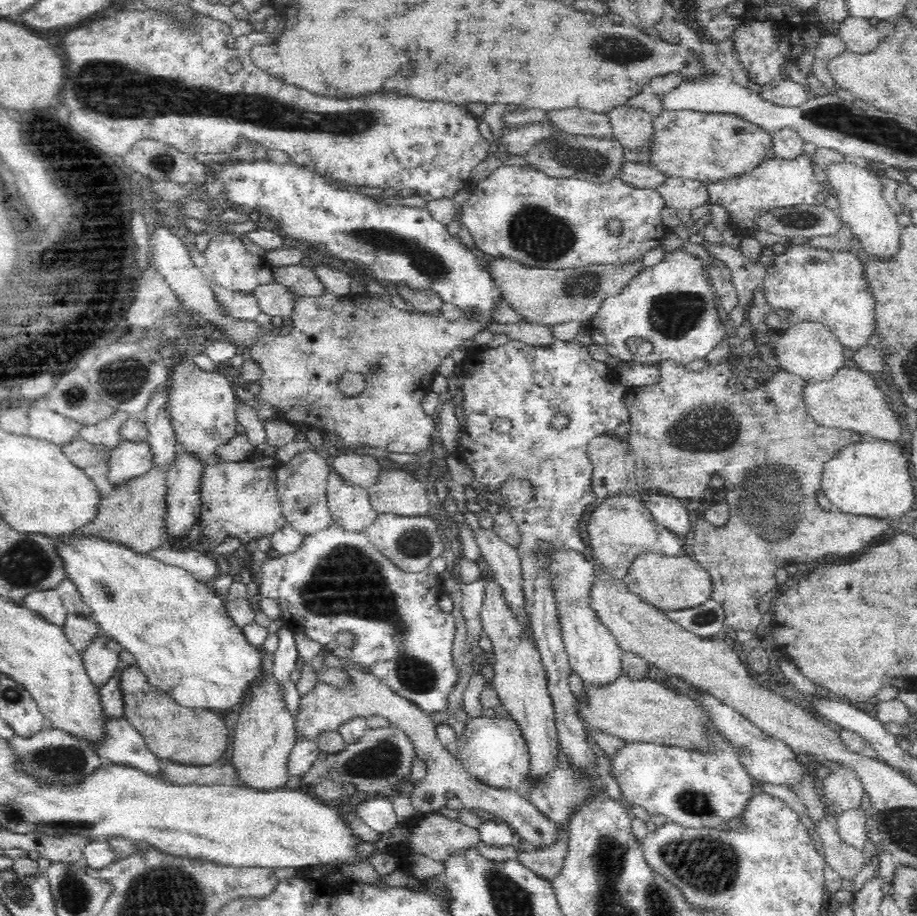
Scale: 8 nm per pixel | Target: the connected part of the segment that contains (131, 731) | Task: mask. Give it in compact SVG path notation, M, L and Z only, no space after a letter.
M124 716L107 720L106 740L98 744L95 750L98 756L149 775L157 774L163 764L150 752L139 730Z

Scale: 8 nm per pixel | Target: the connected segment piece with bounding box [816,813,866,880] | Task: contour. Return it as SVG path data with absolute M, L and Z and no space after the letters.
M826 813L816 827L824 847L825 861L844 879L854 880L866 857L862 850L852 848L838 837L837 815Z

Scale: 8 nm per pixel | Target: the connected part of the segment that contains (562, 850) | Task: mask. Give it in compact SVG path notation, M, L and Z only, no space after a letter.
M568 823L557 824L558 838L556 842L538 850L526 849L516 855L526 867L537 872L542 878L554 880L562 870L569 848Z

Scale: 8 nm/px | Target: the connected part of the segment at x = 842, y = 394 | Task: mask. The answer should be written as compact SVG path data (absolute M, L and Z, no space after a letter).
M856 366L840 367L827 381L805 381L802 398L803 404L806 404L805 412L823 427L843 428L881 441L894 442L900 438L900 417L891 409L872 375Z

